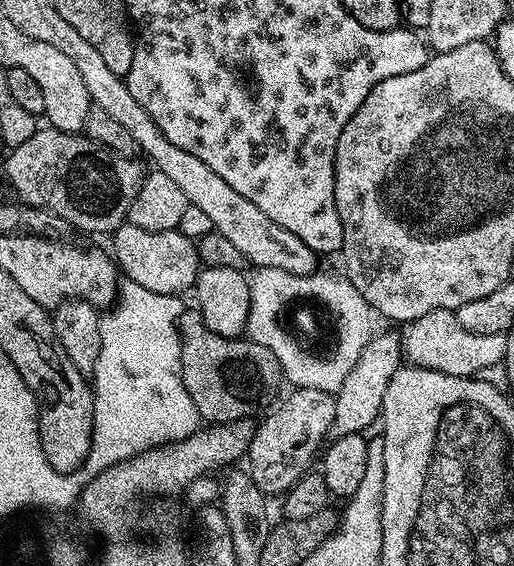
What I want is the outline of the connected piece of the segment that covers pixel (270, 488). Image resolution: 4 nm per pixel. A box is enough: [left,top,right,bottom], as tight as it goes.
[248,387,336,497]

